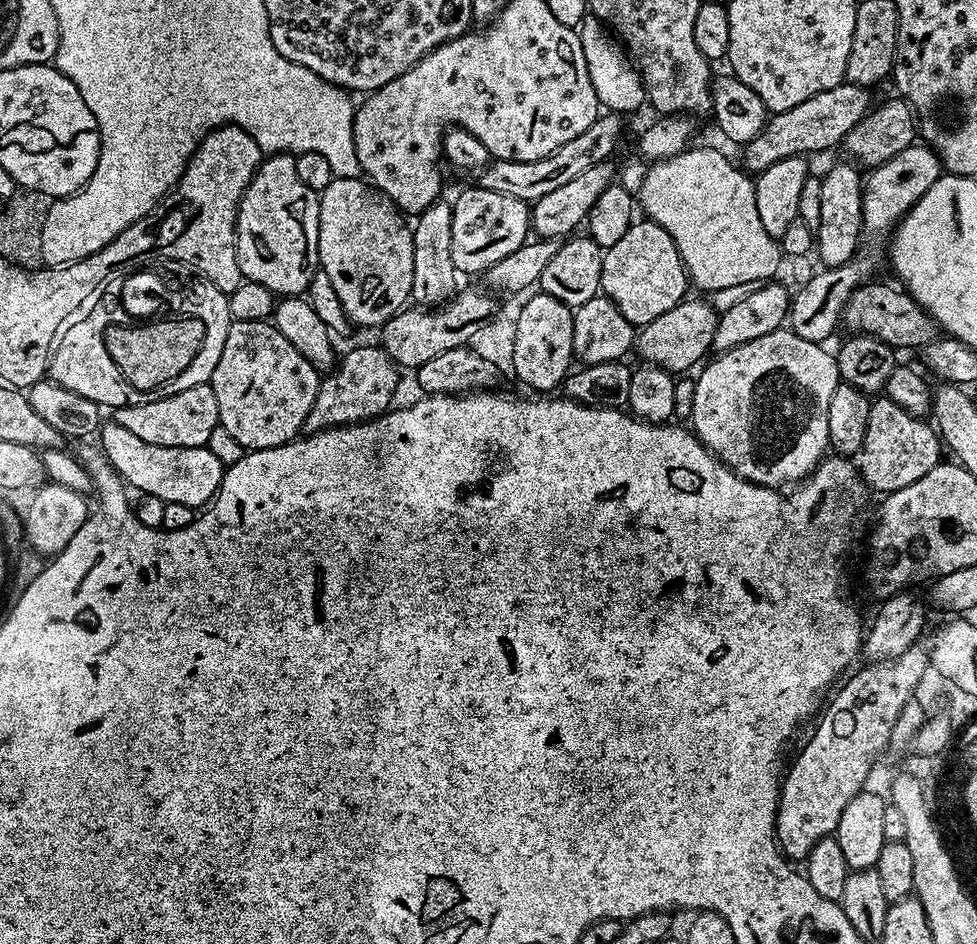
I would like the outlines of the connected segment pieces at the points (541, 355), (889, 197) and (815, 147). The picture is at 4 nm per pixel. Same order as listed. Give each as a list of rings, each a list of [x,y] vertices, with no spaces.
[[[537,291],[529,295],[528,301],[519,315],[514,343],[514,376],[528,388],[537,388],[537,393],[548,394],[551,388],[559,389],[563,385],[574,364],[572,347],[574,346],[573,309],[558,302],[550,294]]]
[[[913,146],[902,150],[898,154],[894,154],[894,158],[890,158],[886,163],[871,169],[864,180],[864,201],[862,202],[862,218],[864,219],[862,232],[867,243],[869,240],[872,244],[887,245],[896,225],[900,223],[900,219],[920,201],[922,194],[926,194],[926,190],[930,190],[930,186],[934,186],[934,182],[940,179],[941,175],[940,159],[927,146]]]
[[[845,82],[830,90],[822,90],[822,94],[814,94],[814,98],[806,98],[806,102],[798,102],[798,106],[790,106],[790,110],[782,110],[769,115],[762,131],[750,143],[743,145],[742,158],[744,154],[745,164],[743,167],[749,173],[759,174],[765,168],[774,166],[774,162],[787,156],[804,156],[809,154],[808,152],[824,152],[827,148],[834,147],[835,144],[836,147],[843,145],[846,134],[850,134],[850,130],[854,130],[854,126],[858,126],[858,122],[862,122],[864,115],[873,107],[872,94],[867,88]]]

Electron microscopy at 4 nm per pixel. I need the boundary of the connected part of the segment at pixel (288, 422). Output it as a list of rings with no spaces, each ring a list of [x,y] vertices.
[[[233,319],[228,325],[228,331],[223,333],[224,345],[220,348],[220,357],[212,368],[210,383],[214,390],[214,398],[218,398],[219,427],[226,430],[235,442],[244,450],[258,448],[273,448],[282,446],[289,440],[295,440],[301,435],[304,422],[314,406],[314,398],[318,398],[318,390],[322,379],[316,367],[276,329],[275,323],[267,319],[256,321],[240,321]]]

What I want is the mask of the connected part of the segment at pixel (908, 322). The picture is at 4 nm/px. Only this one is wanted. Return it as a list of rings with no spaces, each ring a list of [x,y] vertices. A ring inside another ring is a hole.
[[[876,283],[861,284],[854,290],[850,302],[846,302],[842,324],[845,329],[849,328],[847,330],[849,333],[873,336],[889,344],[893,350],[901,350],[900,348],[923,350],[931,340],[937,339],[936,319],[926,309],[921,308],[913,296],[899,287],[896,289],[888,284]]]

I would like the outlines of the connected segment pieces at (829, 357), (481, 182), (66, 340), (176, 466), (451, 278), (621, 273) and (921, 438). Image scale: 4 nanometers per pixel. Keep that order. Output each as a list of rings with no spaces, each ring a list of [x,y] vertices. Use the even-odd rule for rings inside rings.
[[[783,327],[721,352],[717,360],[709,359],[699,369],[700,376],[695,377],[691,431],[709,452],[744,480],[777,490],[807,480],[829,451],[830,398],[842,383],[835,355],[824,347],[815,340],[798,338],[798,334]]]
[[[601,114],[597,116],[578,138],[570,138],[566,146],[558,146],[554,154],[546,154],[546,158],[538,158],[534,162],[518,162],[517,160],[498,160],[491,162],[479,169],[477,180],[474,180],[475,187],[494,190],[494,194],[510,194],[510,198],[535,202],[546,198],[553,190],[559,190],[566,186],[573,178],[578,178],[582,170],[590,170],[590,166],[605,163],[608,155],[616,148],[620,135],[624,132],[624,124],[619,115]]]
[[[87,313],[73,319],[59,333],[58,343],[50,353],[47,375],[53,383],[80,394],[82,398],[90,398],[90,402],[100,405],[104,410],[155,401],[152,395],[134,390],[120,377],[120,371],[114,366],[110,354],[106,354],[104,331],[100,329],[100,324],[96,324],[96,316]]]
[[[115,422],[101,423],[98,429],[99,436],[98,446],[125,485],[137,492],[154,494],[154,498],[162,498],[165,504],[182,502],[182,506],[190,506],[194,510],[203,509],[215,496],[224,480],[226,466],[207,446],[179,448],[142,442],[138,434],[130,434],[126,426]]]
[[[441,198],[431,204],[425,212],[415,217],[416,224],[412,228],[412,249],[414,250],[414,274],[410,300],[413,305],[434,308],[437,304],[445,304],[458,291],[456,279],[458,273],[454,266],[454,254],[450,254],[450,242],[454,230],[454,214],[452,204]]]
[[[637,219],[626,230],[626,234],[622,234],[618,242],[614,242],[614,246],[604,249],[600,292],[608,296],[610,302],[614,302],[614,306],[618,306],[622,318],[626,318],[633,326],[649,324],[654,322],[654,318],[658,318],[658,314],[674,310],[674,306],[678,306],[681,300],[685,299],[687,292],[684,291],[687,288],[690,288],[688,272],[684,269],[684,263],[678,254],[678,246],[674,246],[674,238],[670,238],[670,234],[666,234],[666,230],[653,220]]]
[[[876,398],[870,406],[870,419],[866,422],[866,438],[858,453],[858,471],[860,479],[869,489],[879,494],[887,494],[894,490],[902,490],[902,486],[910,486],[910,482],[918,482],[922,474],[930,474],[934,466],[941,463],[942,441],[933,425],[927,419],[910,414],[898,406],[898,402],[887,398]]]

